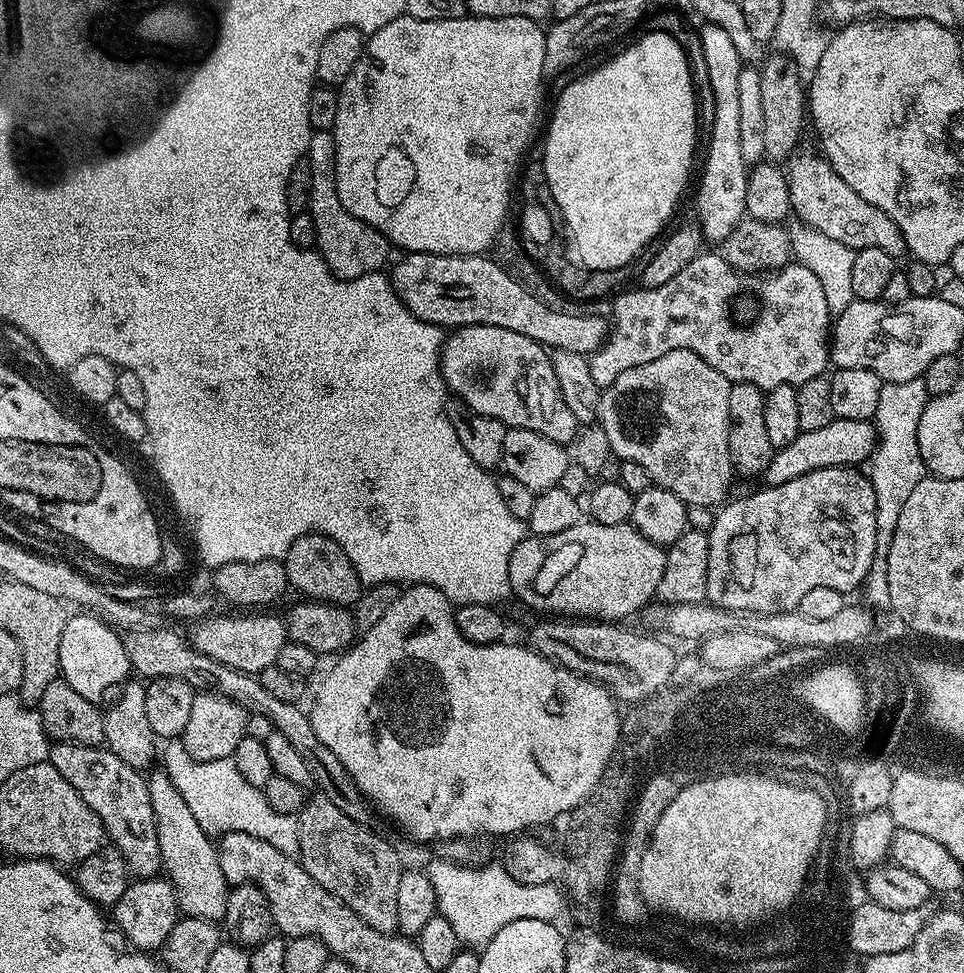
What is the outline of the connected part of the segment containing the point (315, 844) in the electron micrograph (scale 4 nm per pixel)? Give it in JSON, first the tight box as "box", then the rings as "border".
{"box":[298,795,406,933],"border":[[[317,795],[316,800],[309,799],[298,817],[300,826],[300,850],[298,859],[304,869],[322,886],[322,890],[330,890],[334,898],[341,900],[362,922],[374,926],[379,932],[395,933],[398,929],[398,884],[402,882],[402,874],[406,864],[400,861],[400,852],[388,840],[383,840],[376,832],[371,832],[359,820],[350,818],[350,814],[342,814],[334,802],[324,796]]]}

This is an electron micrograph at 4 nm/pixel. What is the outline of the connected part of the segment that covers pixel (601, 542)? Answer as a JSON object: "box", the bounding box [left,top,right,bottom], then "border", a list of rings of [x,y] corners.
{"box":[508,522,667,622],"border":[[[581,522],[553,536],[529,535],[510,554],[508,587],[528,608],[536,612],[553,612],[556,618],[587,618],[592,622],[624,622],[639,608],[653,603],[662,570],[666,570],[667,551],[638,534],[631,523],[602,526],[595,522]]]}

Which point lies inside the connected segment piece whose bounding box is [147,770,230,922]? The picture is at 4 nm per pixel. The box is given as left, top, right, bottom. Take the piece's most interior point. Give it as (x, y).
(189, 857)

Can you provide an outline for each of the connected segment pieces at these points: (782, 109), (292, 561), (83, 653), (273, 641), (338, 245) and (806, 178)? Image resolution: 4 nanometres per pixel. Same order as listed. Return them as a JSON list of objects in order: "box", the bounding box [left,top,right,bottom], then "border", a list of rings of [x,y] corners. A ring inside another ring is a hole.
[{"box":[760,54,806,162],"border":[[[775,54],[760,68],[762,82],[763,136],[765,157],[772,162],[784,162],[794,149],[806,128],[806,84],[800,79],[796,61],[787,54]]]},{"box":[282,532,362,606],"border":[[[308,532],[295,540],[282,563],[289,585],[297,588],[301,597],[345,606],[355,605],[360,598],[362,585],[350,558],[346,558],[346,550],[342,550],[334,538],[323,536],[321,532]]]},{"box":[60,615,130,705],"border":[[[69,615],[66,630],[62,630],[60,675],[78,690],[78,694],[82,694],[82,698],[99,705],[112,687],[115,689],[129,679],[130,665],[121,633],[116,633],[117,629],[99,615],[84,615],[88,616]]]},{"box":[190,614,289,674],"border":[[[212,614],[195,625],[197,628],[190,635],[192,647],[239,672],[259,674],[275,665],[282,646],[289,641],[288,626],[281,617],[279,620],[276,616],[260,616],[264,614],[218,615]]]},{"box":[306,132,390,279],"border":[[[313,132],[308,143],[306,159],[310,166],[311,180],[314,182],[314,194],[308,201],[307,211],[318,226],[322,250],[328,256],[329,265],[342,274],[344,279],[364,276],[366,273],[381,271],[387,256],[390,242],[383,234],[374,230],[369,224],[354,218],[352,214],[344,216],[346,208],[339,196],[332,196],[337,190],[336,182],[336,140],[331,132]],[[324,232],[328,232],[328,244],[324,244]]]},{"box":[786,152,906,258],"border":[[[812,152],[793,155],[786,164],[786,175],[790,186],[790,202],[792,212],[799,223],[826,234],[826,238],[834,238],[834,242],[842,242],[842,246],[857,250],[864,247],[877,247],[886,253],[900,258],[906,249],[902,230],[878,206],[866,202],[862,194],[850,190],[846,182],[838,175],[823,155],[815,156]]]}]

